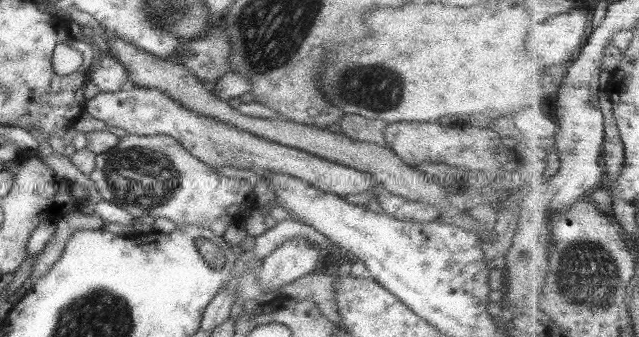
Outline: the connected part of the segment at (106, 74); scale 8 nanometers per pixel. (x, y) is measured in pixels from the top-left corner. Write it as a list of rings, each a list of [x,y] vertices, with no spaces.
[[[102,50],[88,76],[88,81],[97,87],[99,93],[117,91],[128,80],[125,68]]]

